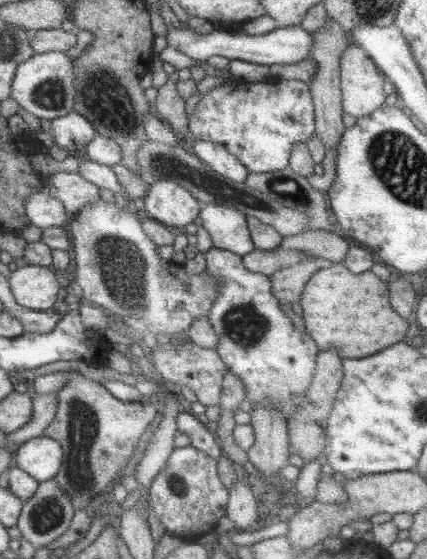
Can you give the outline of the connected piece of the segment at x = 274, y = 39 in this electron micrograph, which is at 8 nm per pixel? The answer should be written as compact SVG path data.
M300 24L288 27L277 27L271 32L262 35L250 35L245 32L231 32L214 30L208 34L198 34L195 30L183 27L169 27L166 41L171 48L179 50L193 58L193 60L209 60L211 56L225 56L233 60L244 60L271 66L271 64L293 64L303 59L311 58L312 34L307 32Z

